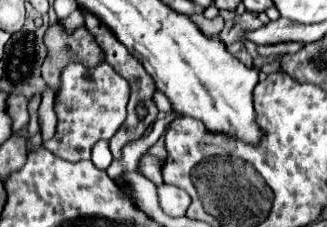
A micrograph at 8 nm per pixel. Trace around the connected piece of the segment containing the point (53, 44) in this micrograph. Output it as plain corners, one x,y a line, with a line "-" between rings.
61,20
53,22
47,28
45,46
47,46
47,58
43,62
41,76
53,90
59,88
59,74
69,62
81,62
83,66
92,68
105,60
95,37
85,26
67,32
61,26

